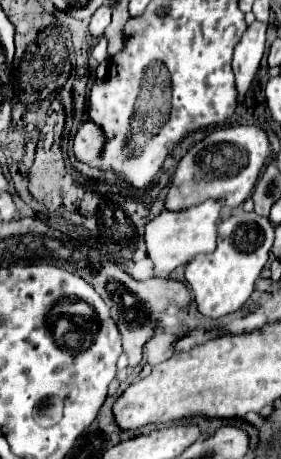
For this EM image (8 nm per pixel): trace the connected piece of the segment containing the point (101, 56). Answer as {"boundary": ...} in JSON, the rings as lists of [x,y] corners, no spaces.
{"boundary":[[[104,36],[100,37],[97,45],[94,47],[94,53],[96,55],[89,54],[89,59],[95,59],[96,63],[101,63],[106,61],[108,59],[107,46],[108,46],[108,41],[106,37]]]}

